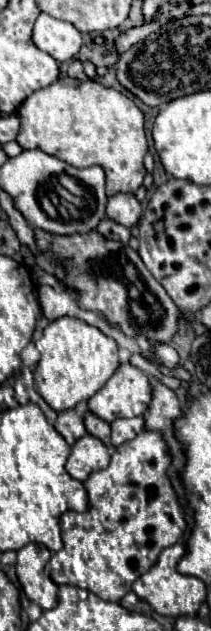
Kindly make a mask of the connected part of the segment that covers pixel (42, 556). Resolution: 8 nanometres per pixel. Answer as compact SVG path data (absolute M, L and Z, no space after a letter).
M30 542L18 550L16 562L16 574L24 594L44 610L54 608L58 602L58 584L54 584L48 574L48 560L50 550L46 546Z

